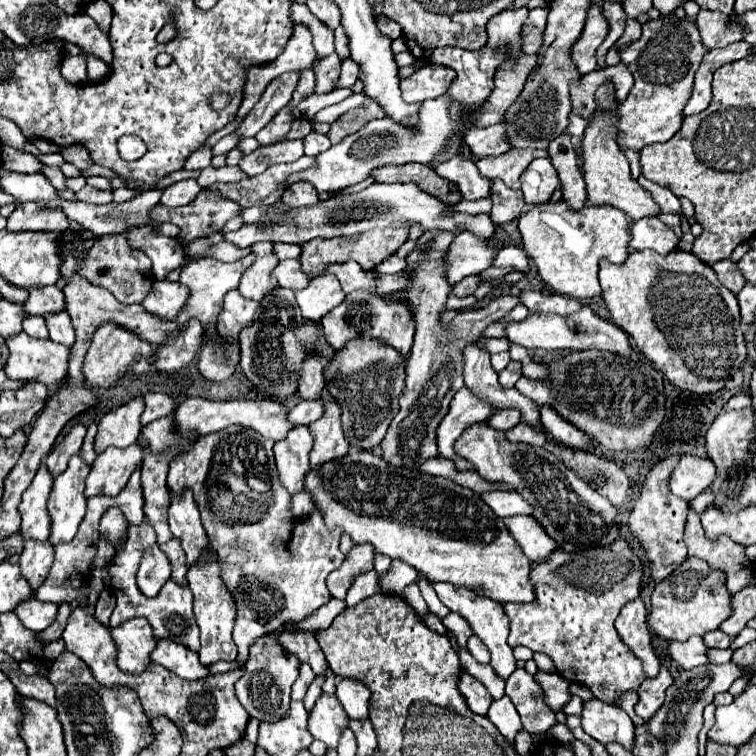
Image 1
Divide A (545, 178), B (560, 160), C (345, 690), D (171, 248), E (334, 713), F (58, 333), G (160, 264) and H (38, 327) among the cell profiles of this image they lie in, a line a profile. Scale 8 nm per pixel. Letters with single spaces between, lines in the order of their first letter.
A
B
C
D G
E
F
H

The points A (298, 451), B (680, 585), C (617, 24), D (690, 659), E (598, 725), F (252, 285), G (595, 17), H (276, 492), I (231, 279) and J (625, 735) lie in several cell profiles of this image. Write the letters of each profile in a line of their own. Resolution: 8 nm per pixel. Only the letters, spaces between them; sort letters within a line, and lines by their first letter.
A
B
C
D
E J
F
G
H
I

